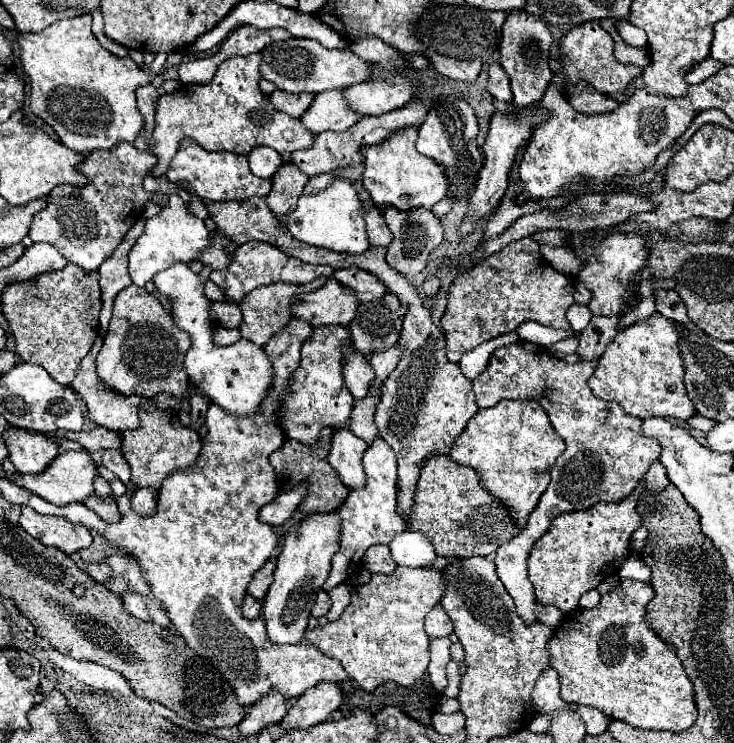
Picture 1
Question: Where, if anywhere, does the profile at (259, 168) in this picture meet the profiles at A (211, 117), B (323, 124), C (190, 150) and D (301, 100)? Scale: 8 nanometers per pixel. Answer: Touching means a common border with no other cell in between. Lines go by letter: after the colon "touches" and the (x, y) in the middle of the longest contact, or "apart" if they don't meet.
A: touches (268, 147)
B: apart
C: touches (253, 173)
D: apart

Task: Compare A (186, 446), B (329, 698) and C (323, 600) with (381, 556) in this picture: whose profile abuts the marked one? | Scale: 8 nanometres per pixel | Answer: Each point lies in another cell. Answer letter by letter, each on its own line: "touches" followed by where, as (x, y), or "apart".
A: apart
B: apart
C: apart

